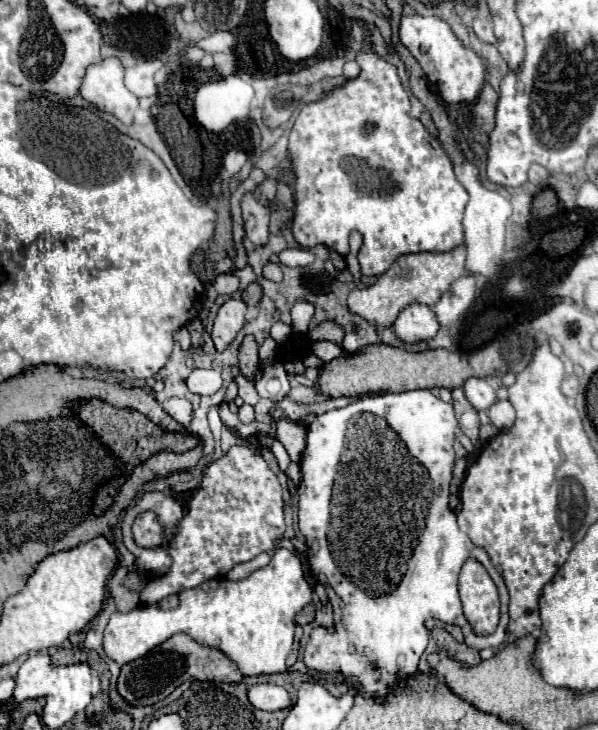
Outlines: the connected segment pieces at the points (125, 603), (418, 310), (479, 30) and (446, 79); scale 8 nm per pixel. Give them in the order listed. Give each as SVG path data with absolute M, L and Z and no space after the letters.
M120 566L114 576L110 578L108 586L110 586L110 592L116 600L116 608L118 612L130 612L134 608L140 606L140 594L136 590L130 590L124 586L124 576L126 576L126 570Z
M410 304L394 322L394 334L406 344L428 342L436 336L438 328L436 316L424 304Z
M474 18L472 30L476 32L476 36L478 36L482 42L496 44L496 36L494 36L494 32L492 32L492 22L488 22L486 18Z
M404 16L400 24L400 40L412 52L412 56L422 66L428 82L440 92L440 98L446 104L474 104L480 96L480 90L486 84L486 60L478 56L472 48L464 46L446 20L438 16Z

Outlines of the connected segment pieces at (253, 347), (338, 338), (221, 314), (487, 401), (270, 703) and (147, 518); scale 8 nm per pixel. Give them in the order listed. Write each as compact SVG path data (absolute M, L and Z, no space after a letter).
M252 336L244 338L244 342L240 346L238 360L240 360L242 376L246 376L248 380L254 380L256 372L258 372L258 344L256 344L256 340Z
M322 322L322 324L318 324L314 330L310 330L310 338L326 338L326 340L342 346L344 332L342 332L342 328L336 326L334 322Z
M228 300L220 306L212 332L210 332L210 336L214 340L214 348L218 352L226 350L226 346L244 328L244 324L246 324L244 316L246 316L246 304L242 300Z
M468 378L468 382L464 384L464 392L476 410L488 410L498 402L496 390L484 378Z
M254 686L254 688L248 690L250 704L256 706L258 710L276 712L276 710L284 710L284 708L290 708L292 706L290 694L284 692L284 688L282 688L281 701L276 701L278 696L280 696L280 690L276 690L276 686Z
M144 512L140 518L136 518L132 530L134 530L136 542L144 548L158 546L164 540L164 530L152 512Z

